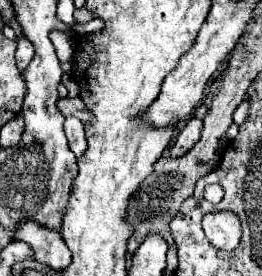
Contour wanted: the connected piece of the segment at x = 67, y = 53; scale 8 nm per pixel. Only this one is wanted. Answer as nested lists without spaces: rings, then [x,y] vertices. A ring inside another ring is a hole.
[[[54,30],[50,34],[50,39],[55,47],[57,57],[61,63],[71,61],[75,52],[75,44],[71,37],[65,33]]]

